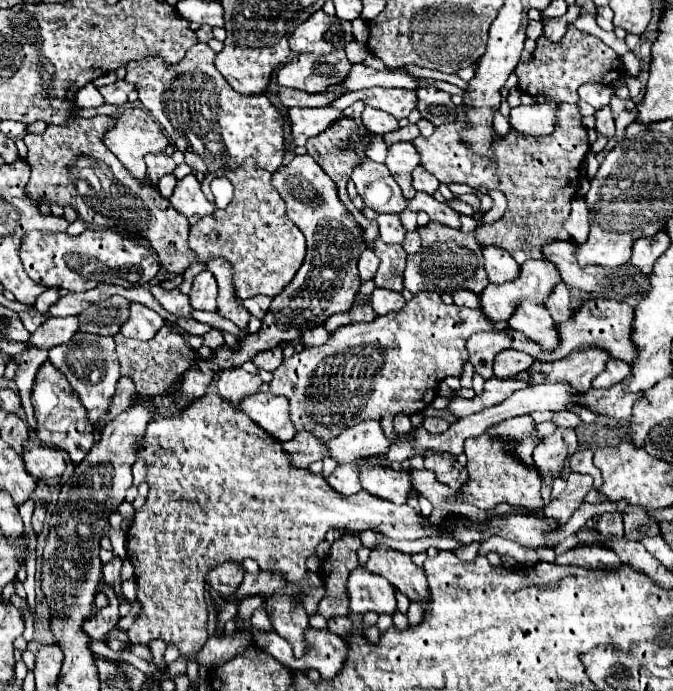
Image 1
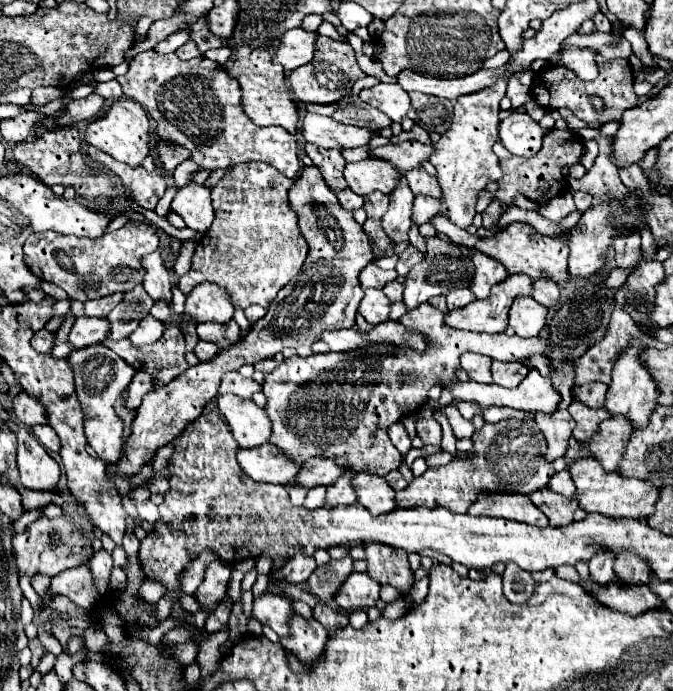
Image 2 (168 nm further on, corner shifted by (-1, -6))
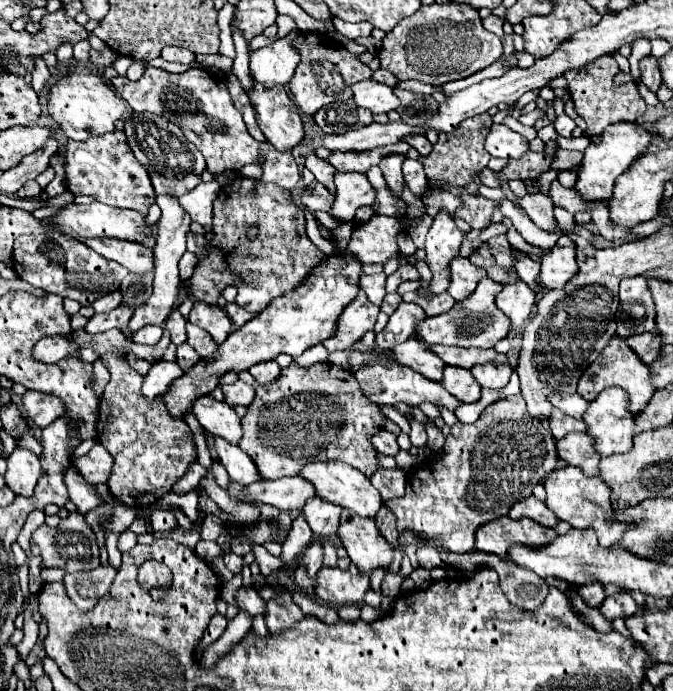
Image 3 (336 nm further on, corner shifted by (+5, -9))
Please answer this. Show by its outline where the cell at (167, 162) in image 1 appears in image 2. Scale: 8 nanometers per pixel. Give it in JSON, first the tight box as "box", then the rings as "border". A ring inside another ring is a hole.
{"box":[88,146,166,210],"border":[[[88,146],[88,156],[90,160],[102,164],[104,168],[110,170],[110,174],[118,176],[122,186],[126,188],[126,196],[134,202],[138,202],[140,206],[154,210],[158,200],[164,196],[166,192],[166,180],[162,176],[162,172],[154,170],[154,172],[146,172],[142,166],[128,166],[124,162],[114,160],[112,156],[108,156],[106,152],[100,152],[98,148]]]}

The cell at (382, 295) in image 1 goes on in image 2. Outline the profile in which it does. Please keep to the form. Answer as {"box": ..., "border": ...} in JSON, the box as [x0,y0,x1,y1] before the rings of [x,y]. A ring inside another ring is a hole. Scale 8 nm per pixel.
{"box":[358,290,390,326],"border":[[[368,290],[358,306],[358,314],[364,316],[372,326],[386,322],[388,312],[390,312],[390,302],[382,290]]]}

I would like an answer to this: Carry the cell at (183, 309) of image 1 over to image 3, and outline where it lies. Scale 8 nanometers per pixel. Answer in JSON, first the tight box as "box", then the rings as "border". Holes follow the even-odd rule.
{"box":[80,239,154,271],"border":[[[80,239],[88,247],[92,247],[96,253],[104,255],[106,259],[114,259],[120,265],[124,265],[128,271],[152,271],[154,269],[154,253],[150,247],[134,241],[122,241],[122,239]]]}

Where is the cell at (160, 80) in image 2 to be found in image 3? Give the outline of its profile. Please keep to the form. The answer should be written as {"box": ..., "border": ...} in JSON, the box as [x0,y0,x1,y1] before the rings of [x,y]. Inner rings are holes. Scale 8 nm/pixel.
{"box":[110,67,300,189],"border":[[[148,67],[138,81],[130,81],[128,77],[114,77],[110,83],[136,113],[162,115],[176,123],[186,139],[190,139],[190,143],[194,143],[196,149],[204,155],[206,169],[212,175],[228,169],[240,171],[244,165],[254,163],[262,167],[264,183],[276,183],[278,187],[286,189],[294,189],[298,185],[300,171],[292,157],[292,151],[278,151],[268,141],[256,141],[248,133],[242,121],[242,113],[232,105],[226,83],[220,77],[200,67],[190,67],[178,75],[164,69]]]}

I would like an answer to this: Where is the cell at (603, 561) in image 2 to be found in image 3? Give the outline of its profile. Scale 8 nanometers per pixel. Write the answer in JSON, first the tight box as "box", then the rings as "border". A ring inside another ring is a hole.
{"box":[578,581,606,607],"border":[[[594,581],[594,583],[586,583],[582,587],[578,587],[578,593],[586,599],[586,603],[590,607],[598,607],[602,603],[602,599],[606,597],[604,593],[604,585],[600,581]]]}

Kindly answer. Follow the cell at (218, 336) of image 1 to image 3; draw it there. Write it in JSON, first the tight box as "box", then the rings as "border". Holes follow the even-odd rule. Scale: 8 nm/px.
{"box":[176,343,200,371],"border":[[[190,343],[178,345],[178,349],[176,349],[176,363],[178,363],[184,371],[188,371],[190,367],[194,367],[198,361],[200,361],[200,355],[194,351],[194,347],[192,347]]]}

